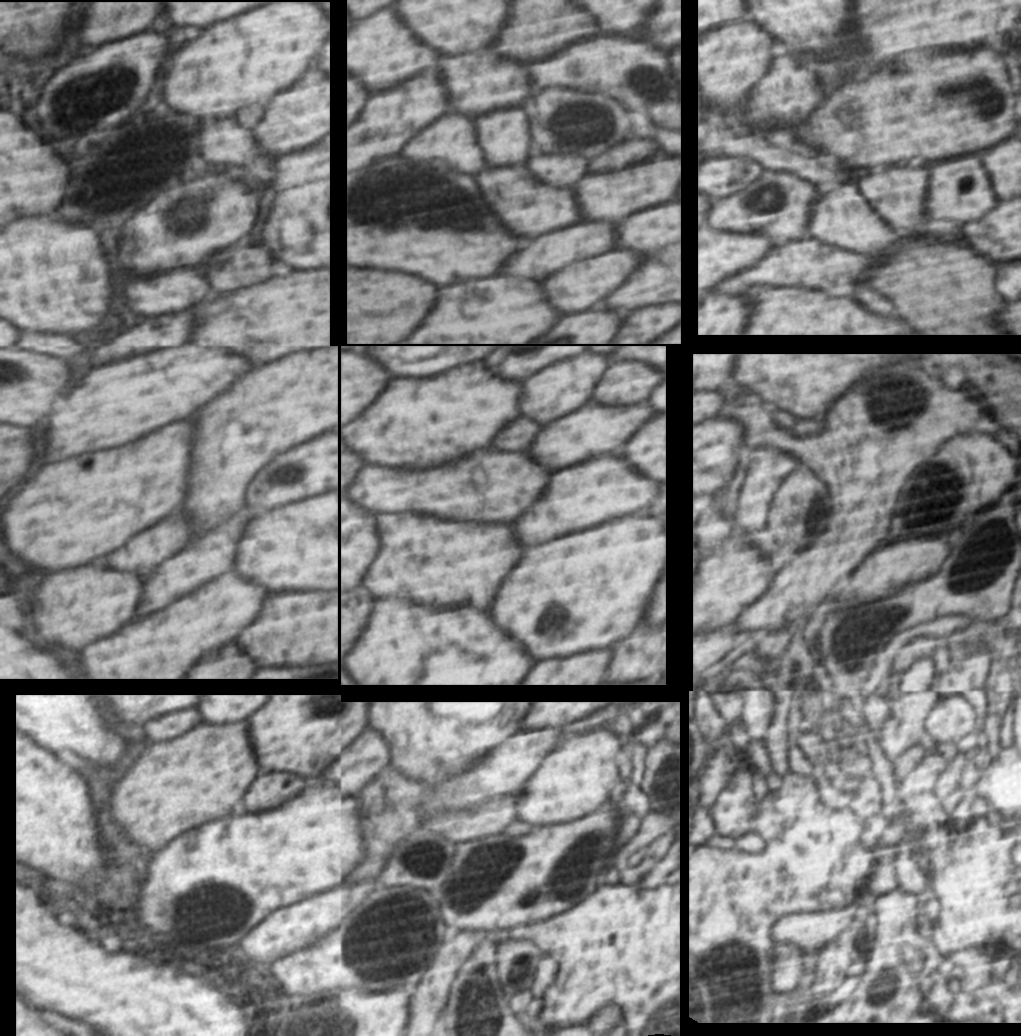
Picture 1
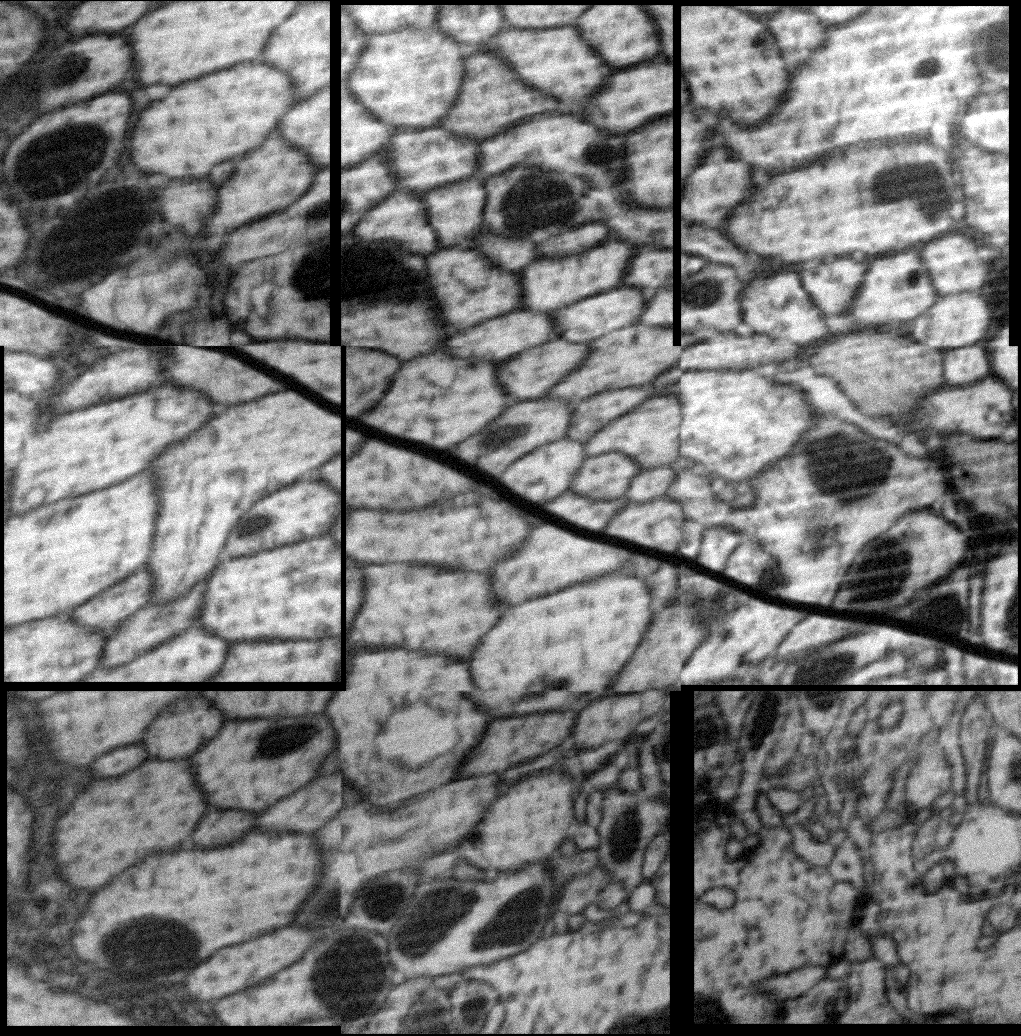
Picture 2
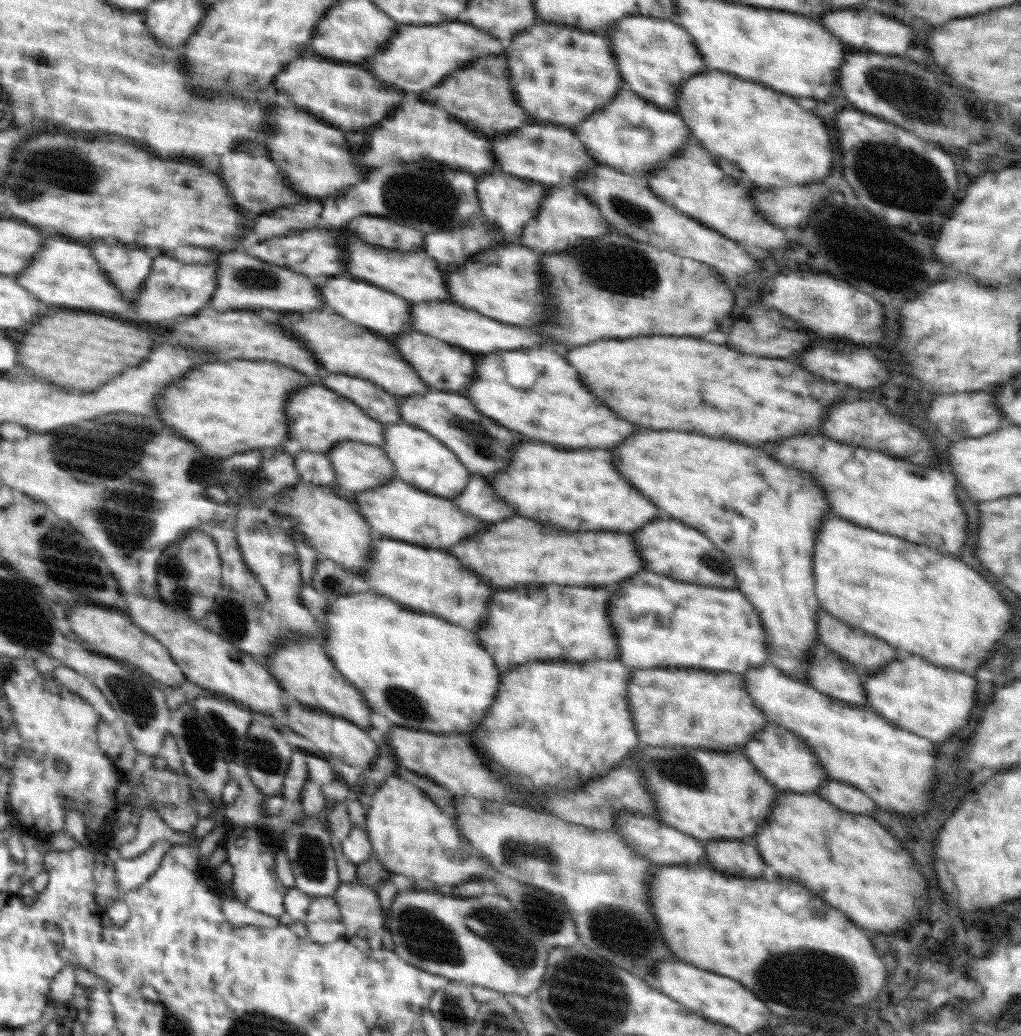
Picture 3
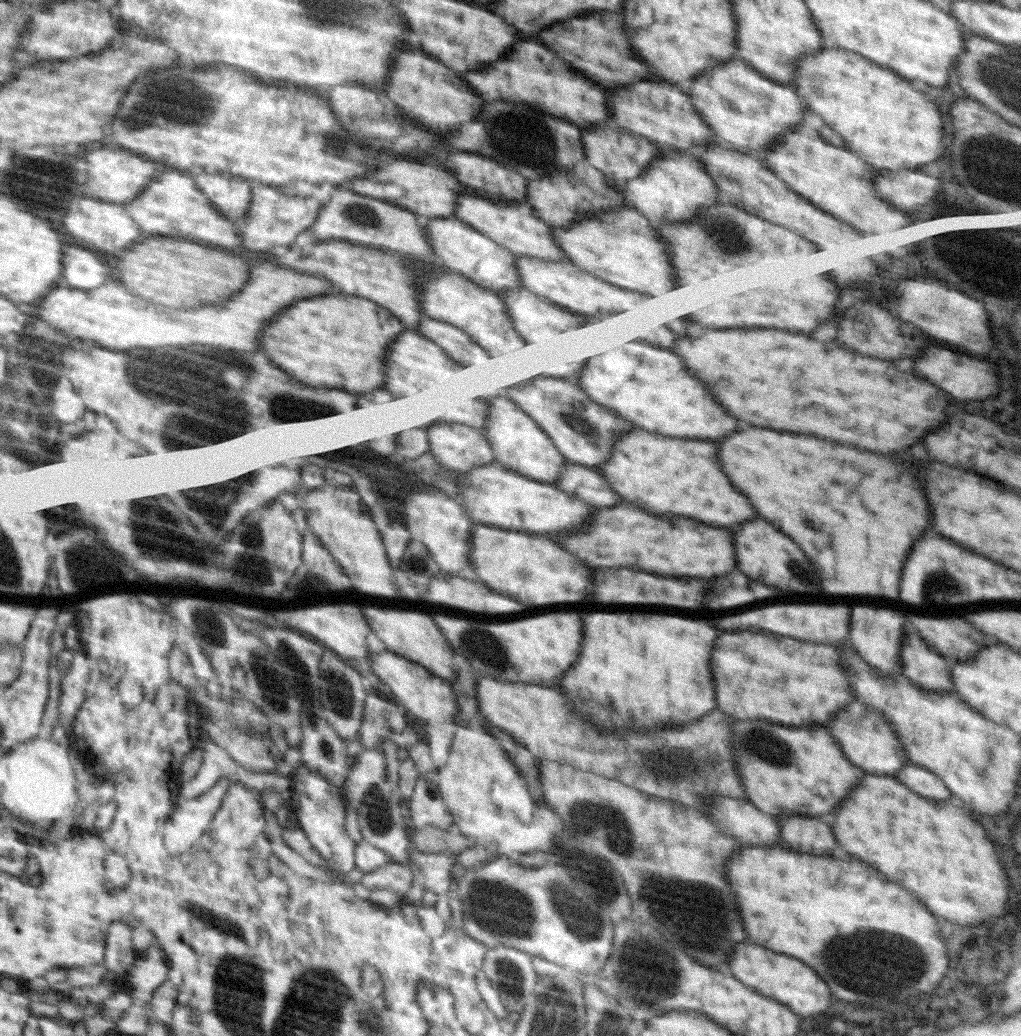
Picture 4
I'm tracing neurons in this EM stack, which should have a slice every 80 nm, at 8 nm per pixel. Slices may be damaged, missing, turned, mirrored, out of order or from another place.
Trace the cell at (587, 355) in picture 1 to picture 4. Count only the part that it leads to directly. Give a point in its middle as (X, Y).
(519, 442)

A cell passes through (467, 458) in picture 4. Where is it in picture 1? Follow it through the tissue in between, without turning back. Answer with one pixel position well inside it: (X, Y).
(628, 382)

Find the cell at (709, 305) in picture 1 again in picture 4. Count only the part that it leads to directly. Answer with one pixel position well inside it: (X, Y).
(416, 368)

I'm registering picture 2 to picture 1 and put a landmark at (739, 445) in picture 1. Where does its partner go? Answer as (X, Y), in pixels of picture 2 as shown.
(690, 514)

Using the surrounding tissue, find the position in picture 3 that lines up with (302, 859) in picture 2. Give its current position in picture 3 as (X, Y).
(647, 886)

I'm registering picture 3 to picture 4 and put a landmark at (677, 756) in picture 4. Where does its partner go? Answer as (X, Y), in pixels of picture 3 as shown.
(608, 789)

